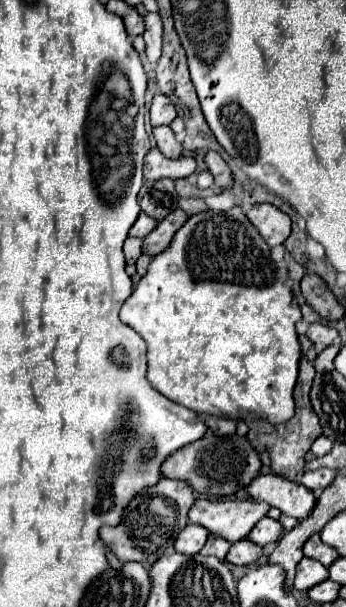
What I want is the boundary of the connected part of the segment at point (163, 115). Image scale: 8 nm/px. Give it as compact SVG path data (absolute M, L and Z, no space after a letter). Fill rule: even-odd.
M155 94L151 102L151 126L161 126L161 124L171 124L177 116L173 102L165 94Z

